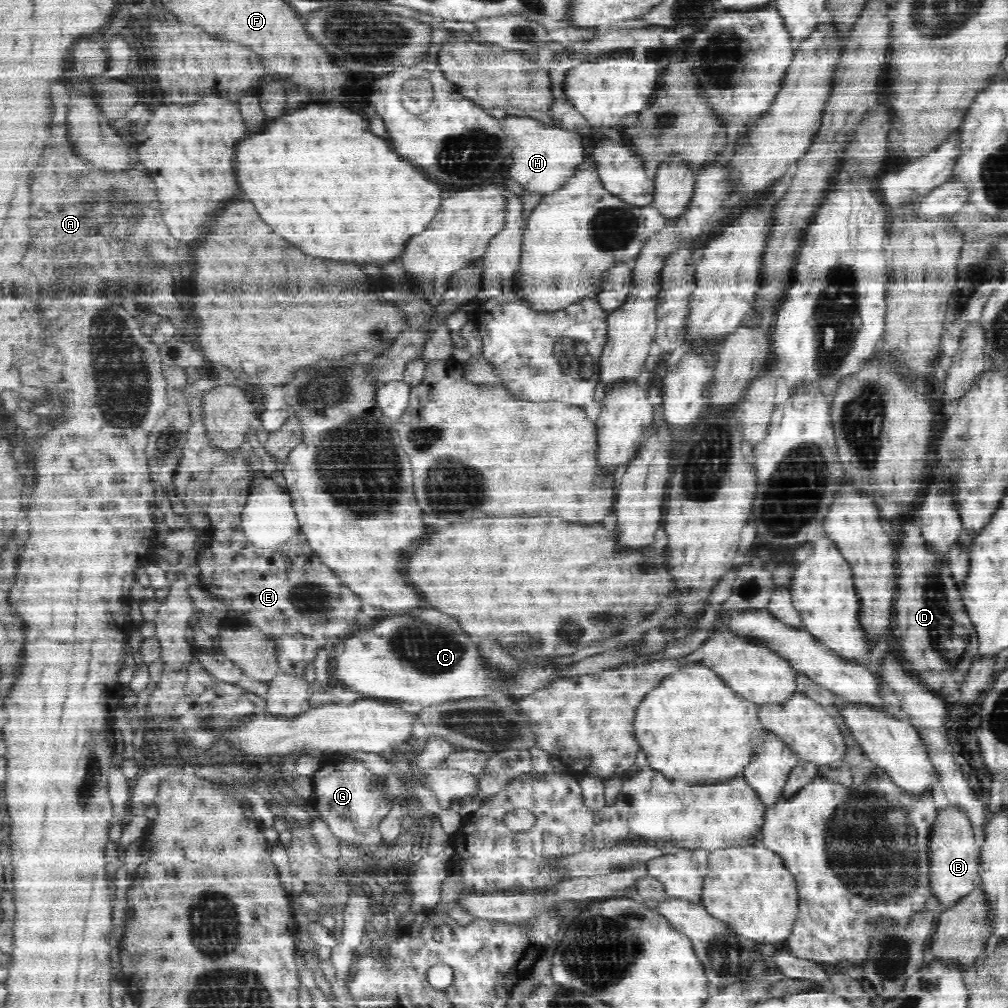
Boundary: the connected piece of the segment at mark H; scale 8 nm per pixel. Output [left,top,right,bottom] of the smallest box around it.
[504,116,586,196]

